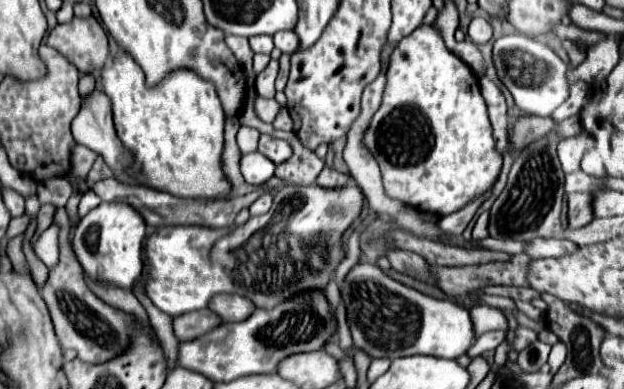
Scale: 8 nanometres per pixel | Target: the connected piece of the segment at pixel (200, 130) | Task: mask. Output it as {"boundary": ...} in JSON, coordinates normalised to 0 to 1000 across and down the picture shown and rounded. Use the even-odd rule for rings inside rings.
{"boundary":[[[194,136],[162,177],[162,229],[178,254],[181,311],[191,357],[210,388],[216,388],[216,445],[236,455],[236,476],[255,491],[271,491],[287,506],[332,506],[345,512],[351,496],[364,496],[364,465],[351,445],[351,393],[357,388],[357,316],[361,285],[348,229],[338,208],[319,198],[309,177],[280,177],[261,198],[248,224],[236,224],[232,188],[210,152],[207,136]]]}

